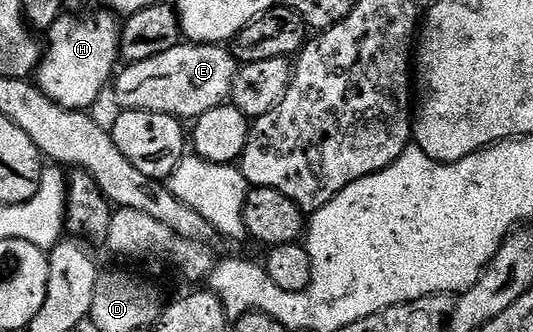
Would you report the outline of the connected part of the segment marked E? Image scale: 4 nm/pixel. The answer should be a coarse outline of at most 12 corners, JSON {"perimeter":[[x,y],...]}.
{"perimeter":[[181,43],[125,66],[125,110],[192,121],[229,100],[225,46]]}

